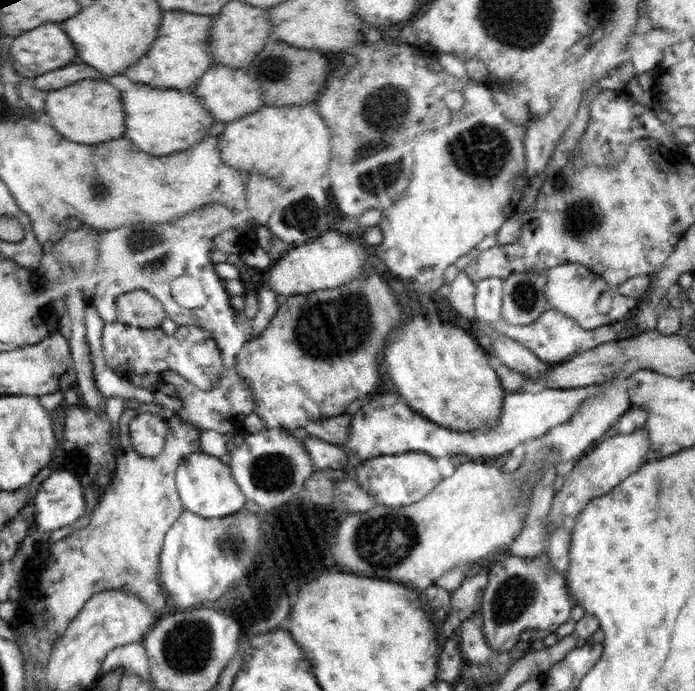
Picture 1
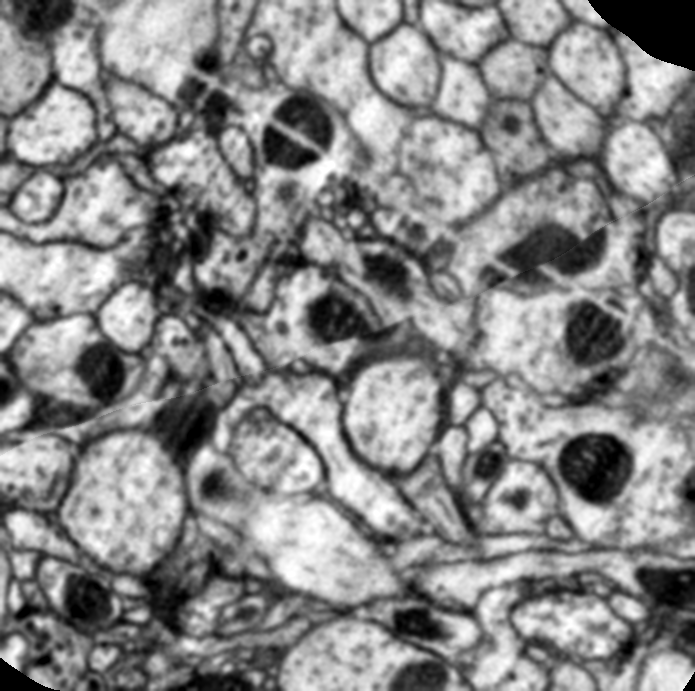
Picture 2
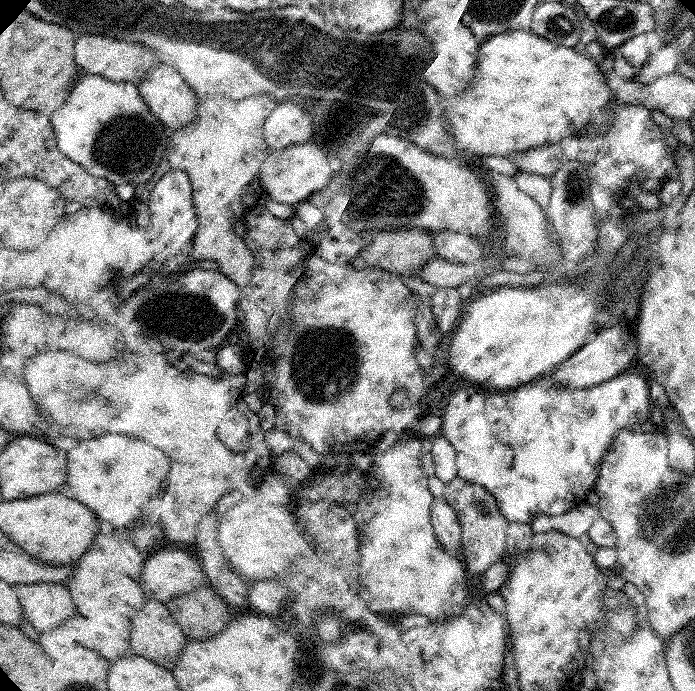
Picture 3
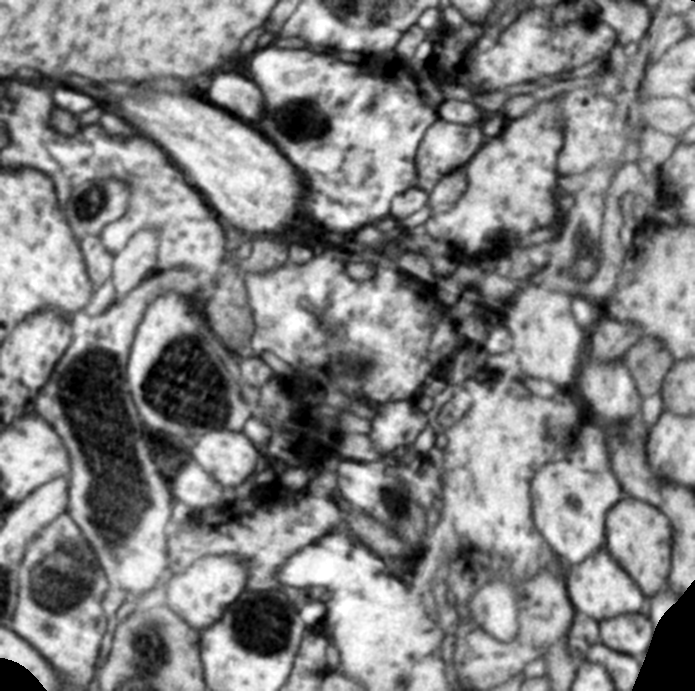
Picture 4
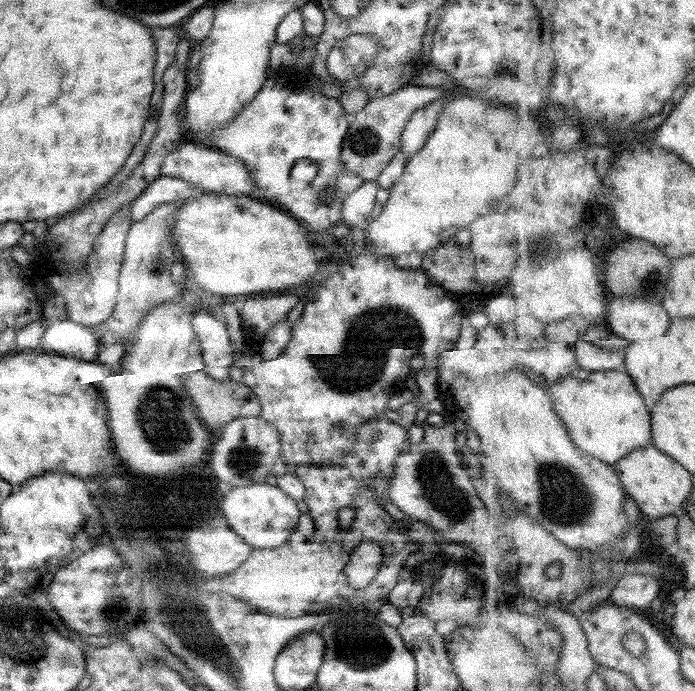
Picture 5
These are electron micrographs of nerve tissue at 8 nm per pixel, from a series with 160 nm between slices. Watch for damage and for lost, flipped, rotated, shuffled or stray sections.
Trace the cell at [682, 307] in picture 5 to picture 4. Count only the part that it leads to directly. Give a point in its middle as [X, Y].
[687, 389]

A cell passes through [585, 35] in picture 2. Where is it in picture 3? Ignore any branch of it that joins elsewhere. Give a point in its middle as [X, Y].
[140, 688]

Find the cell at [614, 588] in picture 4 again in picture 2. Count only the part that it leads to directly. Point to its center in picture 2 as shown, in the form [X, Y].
[369, 4]

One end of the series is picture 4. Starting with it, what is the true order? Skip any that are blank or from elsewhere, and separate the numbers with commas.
4, 3, 5, 1, 2

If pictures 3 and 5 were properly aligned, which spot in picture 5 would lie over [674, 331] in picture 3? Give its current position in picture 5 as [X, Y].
[104, 129]

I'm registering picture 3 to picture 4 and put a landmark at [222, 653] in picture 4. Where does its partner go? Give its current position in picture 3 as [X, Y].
[119, 100]

